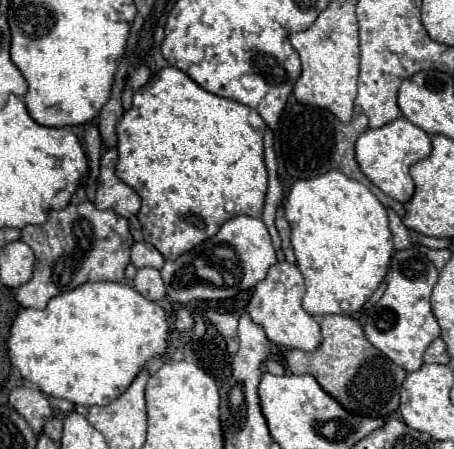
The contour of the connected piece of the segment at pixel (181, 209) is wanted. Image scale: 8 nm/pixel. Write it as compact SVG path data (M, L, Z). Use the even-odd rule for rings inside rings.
M166 67L162 69L158 75L154 75L144 87L140 87L134 93L134 103L132 109L126 111L122 115L122 119L118 121L118 165L116 165L116 175L130 185L142 199L142 209L138 213L138 219L142 223L142 233L144 233L144 241L154 245L166 259L176 259L182 253L194 249L196 245L200 245L202 241L206 241L208 237L214 237L220 229L222 223L226 223L228 219L236 217L236 215L250 215L250 217L260 217L262 215L262 207L264 207L264 197L266 197L266 189L268 189L268 173L266 173L266 165L264 165L264 131L266 131L266 123L260 117L260 113L256 109L250 109L238 101L232 99L224 99L218 97L214 93L204 91L196 81L192 81L184 71L176 69L176 67Z

